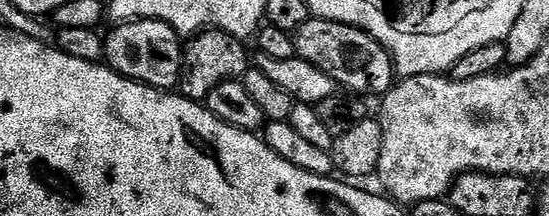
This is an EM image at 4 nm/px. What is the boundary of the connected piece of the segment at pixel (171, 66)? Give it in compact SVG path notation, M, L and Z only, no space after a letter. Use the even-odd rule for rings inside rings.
M139 19L118 23L114 30L105 34L105 64L126 77L129 81L139 81L141 85L150 85L153 89L170 91L179 84L182 76L183 38L168 23Z

